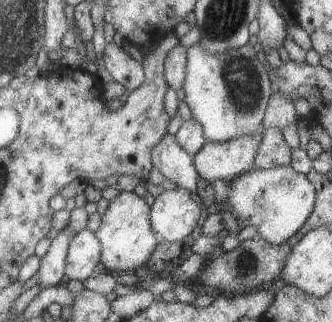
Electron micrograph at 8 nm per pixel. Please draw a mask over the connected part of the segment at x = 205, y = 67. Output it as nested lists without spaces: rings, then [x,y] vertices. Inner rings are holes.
[[[198,41],[188,48],[185,100],[192,118],[202,125],[209,141],[224,142],[244,133],[252,135],[265,127],[265,116],[272,96],[272,80],[266,62],[254,51],[253,41],[244,48],[221,54],[208,53]]]

